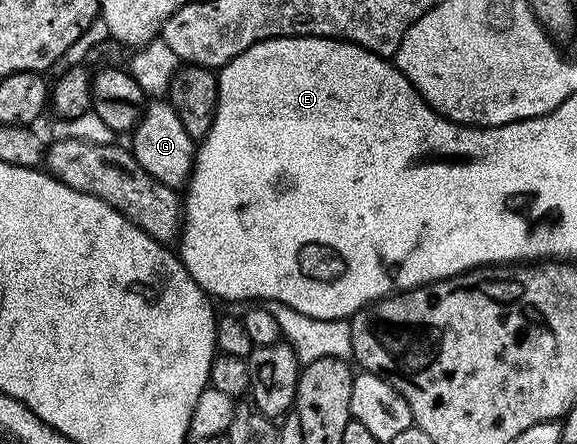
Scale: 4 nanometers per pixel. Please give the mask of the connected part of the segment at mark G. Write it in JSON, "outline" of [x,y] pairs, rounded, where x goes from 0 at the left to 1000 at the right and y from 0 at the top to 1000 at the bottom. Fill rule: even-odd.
{"outline":[[[289,223],[256,225],[248,266],[225,302],[224,315],[227,347],[237,358],[237,367],[244,367],[244,376],[251,376],[251,385],[258,385],[258,394],[265,394],[265,403],[305,430],[315,428],[329,408],[341,318],[321,295],[312,261]]]}

